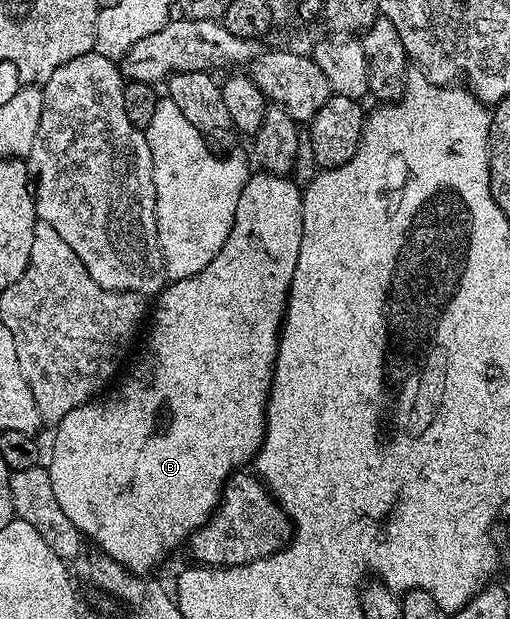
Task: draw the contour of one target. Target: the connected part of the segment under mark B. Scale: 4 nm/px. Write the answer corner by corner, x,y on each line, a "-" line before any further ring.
265,172
251,173
247,177
244,188
240,192
240,200
236,204
236,216
232,220
232,232
228,232
228,240
220,252
216,252
216,260
212,260
199,274
191,278
180,278
171,281
157,295
158,307
154,310
154,319
150,322
150,331
146,334
146,343
142,346
142,355
134,366
130,378
126,378
114,391
95,396
89,402
80,404
80,408
72,408
64,420
56,423
58,430
54,434
54,447
48,450
48,469
52,480
52,492
56,495
64,516
76,524
76,528
87,539
90,538
99,547
101,553
116,560
133,574
143,576
154,572
154,569
177,548
185,543
190,535
214,517
222,501
222,492
230,475
249,467
258,456
258,450
266,435
266,402
270,399
270,388
274,384
274,365
278,355
278,336
282,333
282,324
286,320
286,303
290,301
290,285
296,276
296,264
300,260
300,244
302,243
302,200
303,191
298,191
289,177

